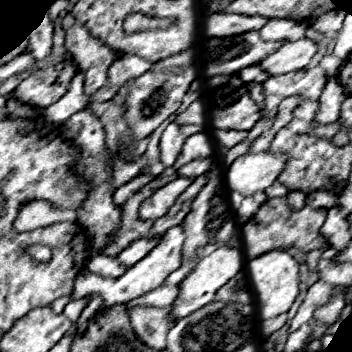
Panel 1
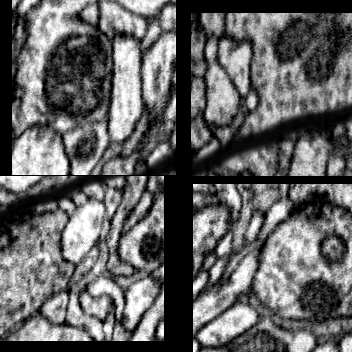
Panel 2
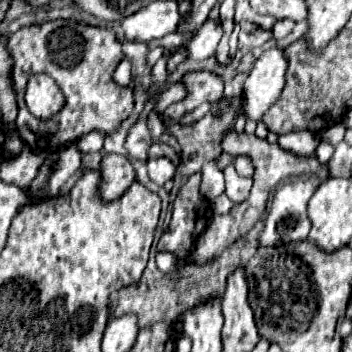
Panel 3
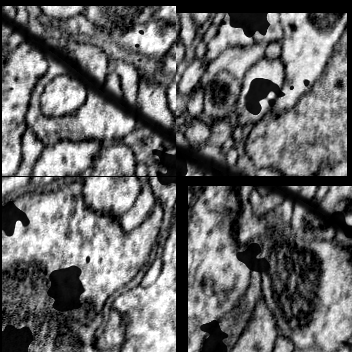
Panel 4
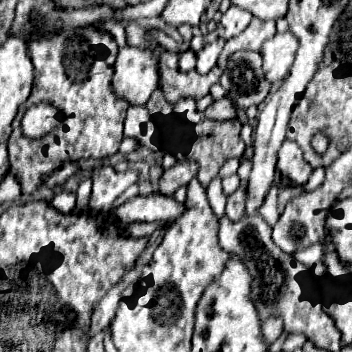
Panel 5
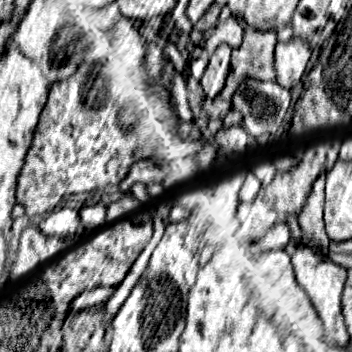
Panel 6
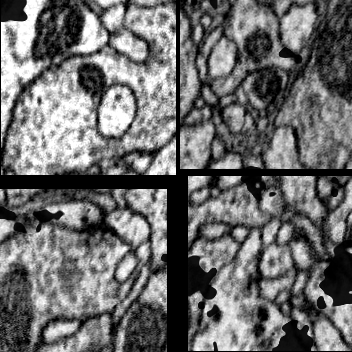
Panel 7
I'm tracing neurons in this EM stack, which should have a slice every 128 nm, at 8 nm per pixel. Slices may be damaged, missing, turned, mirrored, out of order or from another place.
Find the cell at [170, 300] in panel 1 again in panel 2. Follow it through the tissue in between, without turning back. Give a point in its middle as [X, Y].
[170, 16]

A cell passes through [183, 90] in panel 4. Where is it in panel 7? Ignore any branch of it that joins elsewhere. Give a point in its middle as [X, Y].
[223, 61]

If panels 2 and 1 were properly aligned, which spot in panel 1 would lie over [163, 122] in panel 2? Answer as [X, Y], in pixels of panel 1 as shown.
[169, 256]

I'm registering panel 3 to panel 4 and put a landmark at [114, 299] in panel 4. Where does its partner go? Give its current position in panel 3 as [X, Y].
[109, 303]

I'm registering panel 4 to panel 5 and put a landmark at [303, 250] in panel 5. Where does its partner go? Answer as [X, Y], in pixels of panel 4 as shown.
[324, 247]

